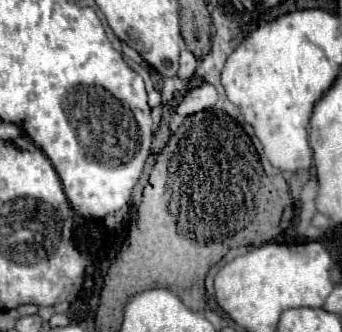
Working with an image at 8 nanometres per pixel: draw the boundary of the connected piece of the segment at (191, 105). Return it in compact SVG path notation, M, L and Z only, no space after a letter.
M201 84L185 94L183 102L177 106L177 114L189 116L207 108L213 108L217 102L217 88L213 84Z

